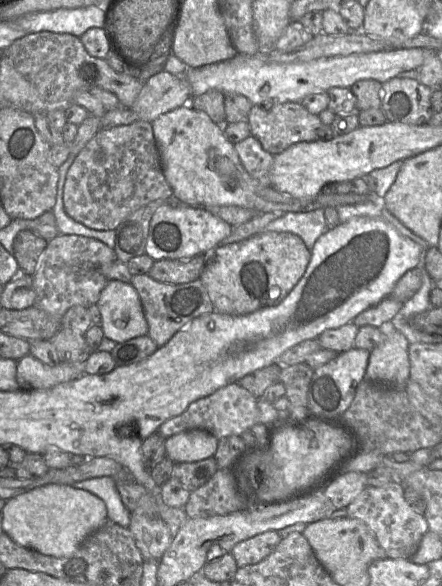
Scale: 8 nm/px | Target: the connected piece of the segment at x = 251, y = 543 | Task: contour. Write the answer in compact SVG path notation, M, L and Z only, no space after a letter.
M266 531L239 542L230 554L235 558L239 568L253 565L268 557L282 539L277 531Z

